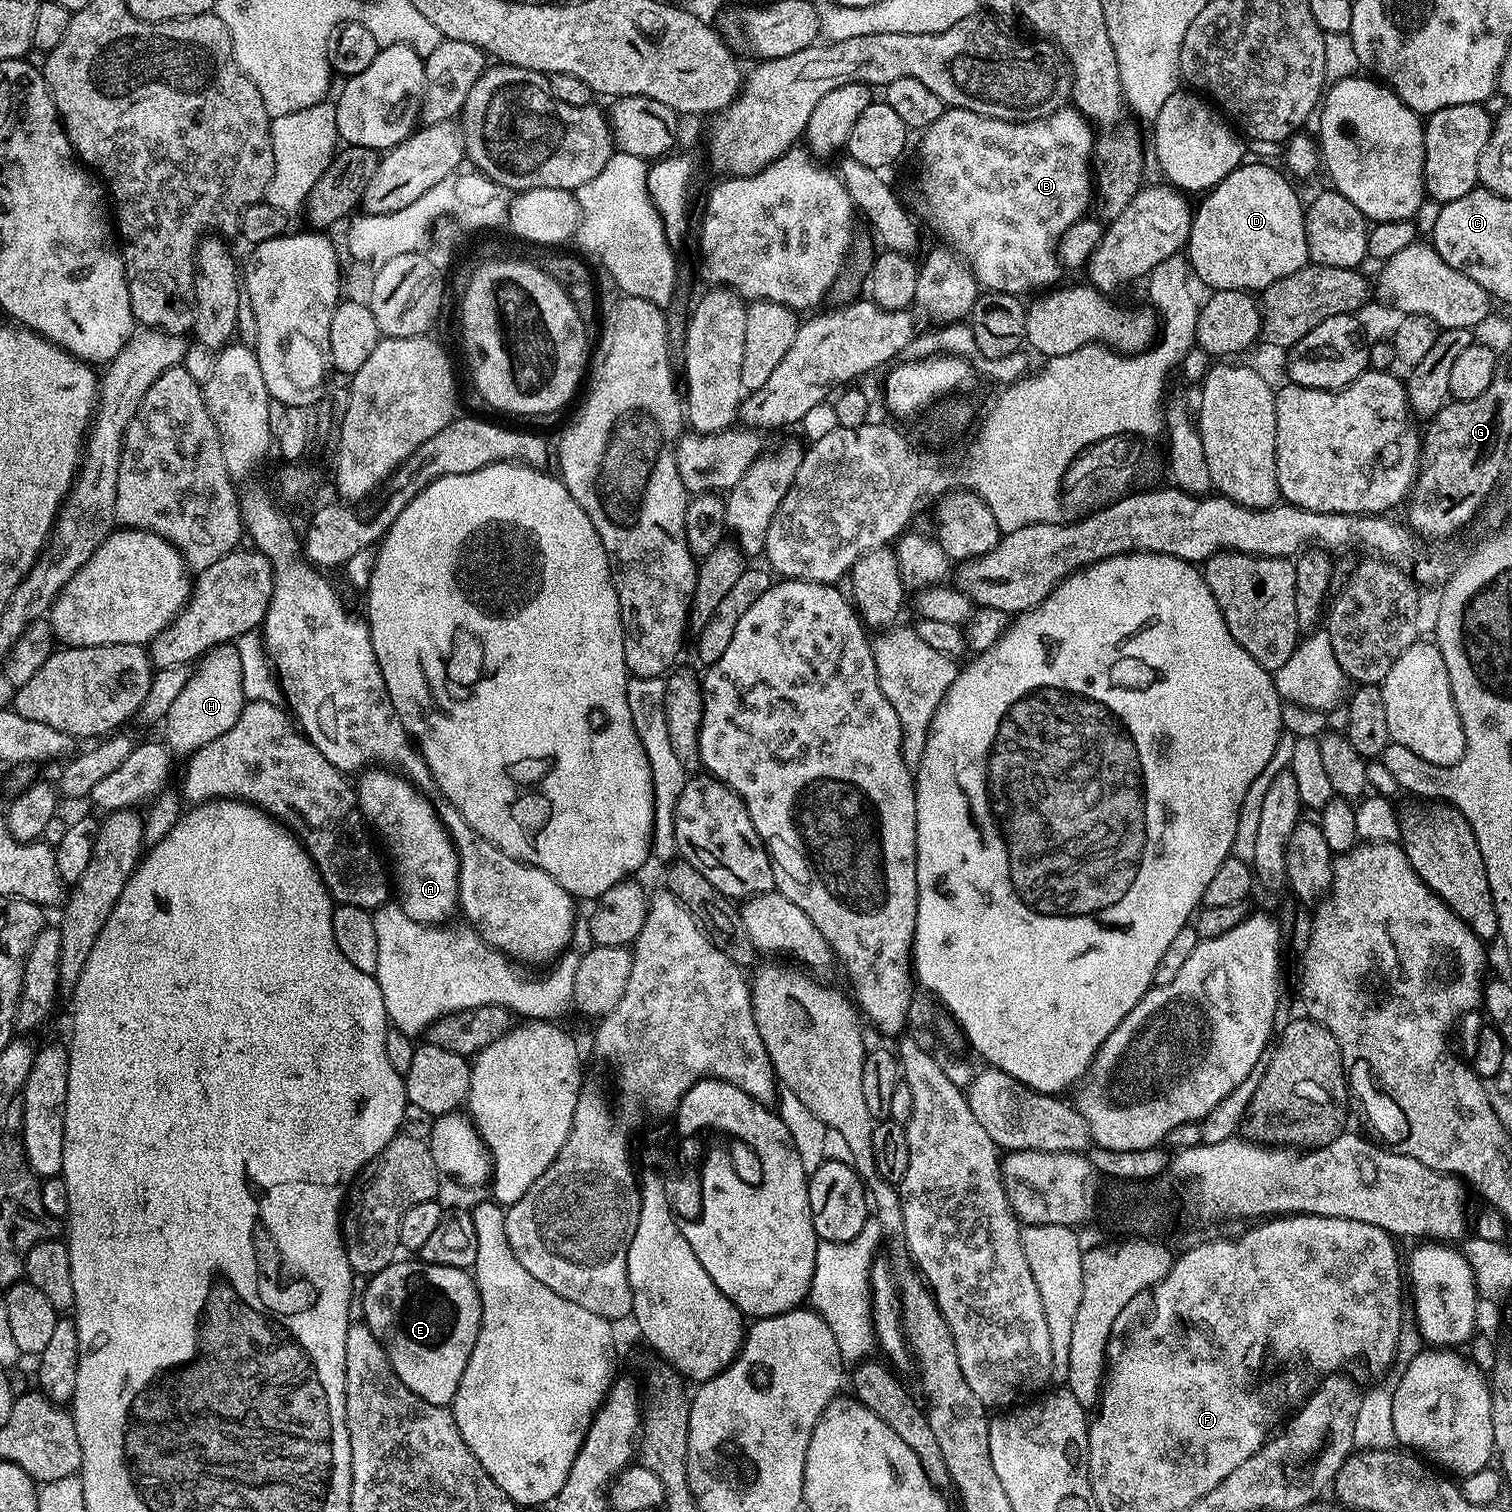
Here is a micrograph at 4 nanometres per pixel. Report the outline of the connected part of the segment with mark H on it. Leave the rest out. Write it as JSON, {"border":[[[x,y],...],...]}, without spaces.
{"border":[[[216,650],[209,653],[200,663],[200,668],[196,668],[191,679],[188,680],[186,686],[182,688],[182,693],[178,694],[177,698],[174,698],[174,702],[171,703],[170,710],[164,714],[164,721],[166,720],[166,738],[164,738],[167,747],[175,754],[182,754],[182,756],[191,755],[197,749],[201,748],[206,742],[212,741],[214,738],[220,737],[230,730],[231,726],[234,726],[235,722],[238,720],[241,714],[241,710],[244,708],[246,703],[246,697],[244,691],[242,690],[242,674],[241,674],[241,658],[237,651],[232,650],[232,652],[220,652],[224,650]]]}

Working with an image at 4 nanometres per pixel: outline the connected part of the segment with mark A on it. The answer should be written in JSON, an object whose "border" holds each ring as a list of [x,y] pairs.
{"border":[[[388,770],[371,772],[374,773],[358,784],[358,806],[364,814],[365,821],[374,829],[375,835],[380,835],[388,843],[387,855],[390,860],[392,855],[391,863],[394,865],[394,884],[395,887],[396,884],[400,887],[399,903],[407,916],[424,922],[439,921],[436,919],[457,909],[460,894],[460,868],[450,838],[439,822],[435,807],[431,803],[427,804],[415,785],[409,784]]]}

